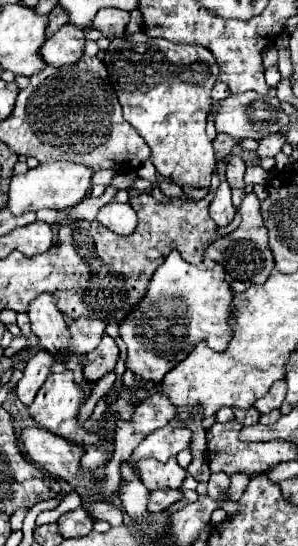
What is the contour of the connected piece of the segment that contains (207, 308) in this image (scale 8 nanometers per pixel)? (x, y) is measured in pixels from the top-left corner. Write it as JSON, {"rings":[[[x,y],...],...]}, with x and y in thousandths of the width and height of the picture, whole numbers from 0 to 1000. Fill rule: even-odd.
{"rings":[[[581,458],[560,469],[560,476],[520,495],[520,502],[513,502],[487,538],[493,542],[426,579],[419,593],[406,590],[406,597],[399,597],[399,612],[406,612],[413,626],[426,630],[426,678],[440,678],[446,685],[473,689],[480,700],[534,703],[547,696],[547,689],[574,674],[587,674],[674,623],[695,623],[708,641],[742,645],[742,641],[762,637],[768,623],[782,619],[782,601],[768,597],[768,582],[775,582],[775,568],[782,568],[775,564],[782,535],[775,535],[775,524],[768,524],[768,516],[755,509],[755,491],[721,487],[715,495],[701,495],[701,491],[681,491],[681,487],[628,484],[601,469],[601,462]],[[480,575],[493,575],[493,608],[487,608],[487,619],[480,619],[480,608],[473,608],[473,615],[460,615],[466,608],[440,604],[440,601],[460,601],[460,597],[446,597],[446,586],[480,590]]]}

